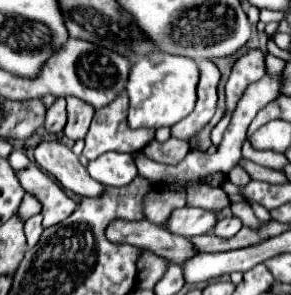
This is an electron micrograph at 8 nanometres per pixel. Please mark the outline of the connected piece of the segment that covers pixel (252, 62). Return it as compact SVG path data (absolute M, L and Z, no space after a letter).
M251 50L245 56L241 56L227 80L225 92L227 92L227 110L233 110L241 94L251 82L257 82L265 74L265 56L261 50Z

